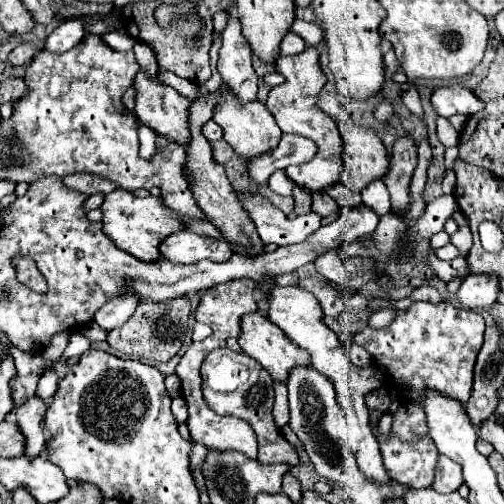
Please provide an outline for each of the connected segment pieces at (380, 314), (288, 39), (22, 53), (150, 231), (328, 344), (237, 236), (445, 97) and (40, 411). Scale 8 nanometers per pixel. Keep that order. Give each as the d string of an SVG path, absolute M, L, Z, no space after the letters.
M383 309L383 311L377 311L377 313L373 313L373 315L369 317L369 325L375 327L375 329L385 327L385 325L389 325L389 323L393 321L395 313L397 313L395 309Z
M287 33L281 41L281 47L279 47L279 55L285 57L285 55L297 55L305 49L305 41L293 33Z
M25 41L25 43L17 45L17 47L9 53L9 61L11 61L11 65L25 65L25 63L29 63L29 61L33 59L33 55L35 55L37 51L41 51L41 49L43 49L41 43Z
M115 189L113 193L105 195L105 201L101 205L103 213L103 231L105 235L123 251L131 253L137 259L145 261L155 261L159 259L159 249L157 245L161 239L165 239L169 233L175 233L177 229L183 229L183 223L175 213L169 213L161 207L161 197L135 197L129 191Z
M273 285L273 289L269 289L265 293L265 303L269 305L269 311L267 311L269 319L277 327L281 327L293 343L297 343L299 347L309 351L311 365L317 371L321 371L329 379L333 379L339 405L347 417L347 447L353 451L359 471L375 485L389 485L391 477L383 465L379 443L377 443L377 437L373 435L373 429L369 425L369 413L365 407L365 395L383 385L381 373L375 367L359 369L349 361L347 347L337 339L337 335L329 327L323 325L323 321L321 321L323 311L321 311L321 305L313 293L309 293L297 285L285 285L285 287Z
M213 93L211 97L201 97L197 101L191 103L189 107L189 131L191 131L191 141L185 145L185 173L189 175L189 189L197 201L197 205L201 207L201 211L213 219L215 227L223 231L223 237L235 243L245 245L247 249L243 253L263 253L263 243L257 235L257 229L253 225L253 221L249 219L249 213L243 209L243 205L239 203L237 195L231 189L231 183L225 175L225 169L213 161L211 157L211 145L209 141L203 137L201 127L213 117L213 107L219 101L219 93Z
M449 85L435 89L431 95L431 105L441 117L473 115L481 111L481 101L473 95L471 89L463 85Z
M29 397L15 413L17 413L17 425L25 437L25 457L35 459L41 455L45 445L45 409L47 405L37 399Z

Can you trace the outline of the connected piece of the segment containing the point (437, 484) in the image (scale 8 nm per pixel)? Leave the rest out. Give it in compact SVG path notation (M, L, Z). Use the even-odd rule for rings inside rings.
M439 455L437 467L435 467L435 481L431 487L437 493L451 493L451 491L457 491L461 483L463 483L461 465L457 465L447 455Z

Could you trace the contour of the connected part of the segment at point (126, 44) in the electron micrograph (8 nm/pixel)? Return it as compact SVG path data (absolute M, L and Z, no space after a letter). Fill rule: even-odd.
M111 31L111 33L101 35L101 39L103 39L109 47L113 47L113 49L117 49L117 51L129 51L129 49L133 49L133 45L135 45L133 37L129 37L129 33L125 33L125 31Z

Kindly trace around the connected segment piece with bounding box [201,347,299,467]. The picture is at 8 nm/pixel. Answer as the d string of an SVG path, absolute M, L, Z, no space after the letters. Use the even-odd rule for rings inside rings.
M227 347L215 349L205 357L201 365L201 377L203 377L203 397L209 409L213 409L219 415L233 415L245 419L253 427L253 431L259 437L259 455L257 455L259 463L263 465L285 463L289 467L299 465L295 447L287 443L287 439L281 435L273 419L273 403L275 403L273 377L253 357L231 351Z

